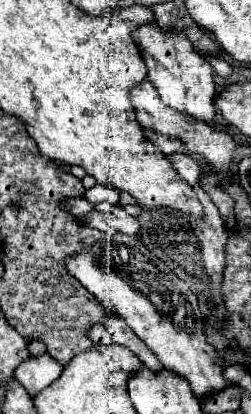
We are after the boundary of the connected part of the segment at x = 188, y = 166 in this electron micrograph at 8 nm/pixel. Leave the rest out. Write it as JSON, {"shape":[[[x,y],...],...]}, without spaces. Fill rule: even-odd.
{"shape":[[[172,153],[172,155],[168,155],[170,159],[172,159],[172,163],[176,165],[176,167],[182,167],[182,171],[180,171],[180,175],[182,177],[188,177],[188,175],[194,175],[194,181],[198,183],[198,177],[200,177],[200,165],[190,157],[190,155],[182,155],[182,153]]]}

